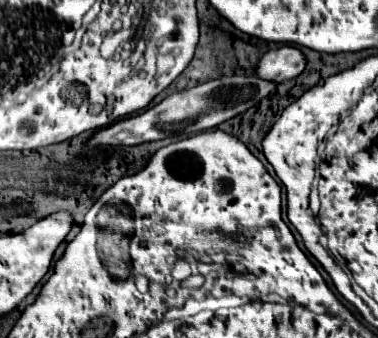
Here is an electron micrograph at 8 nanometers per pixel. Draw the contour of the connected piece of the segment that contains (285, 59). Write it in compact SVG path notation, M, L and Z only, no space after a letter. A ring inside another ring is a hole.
M281 46L267 50L259 58L255 66L255 76L267 82L281 84L283 80L299 76L303 70L305 70L305 56L301 54L301 50L293 46Z

